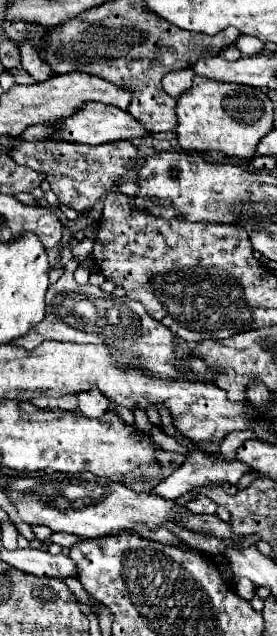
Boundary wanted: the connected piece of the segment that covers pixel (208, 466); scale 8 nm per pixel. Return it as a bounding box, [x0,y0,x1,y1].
[150,406,256,500]

